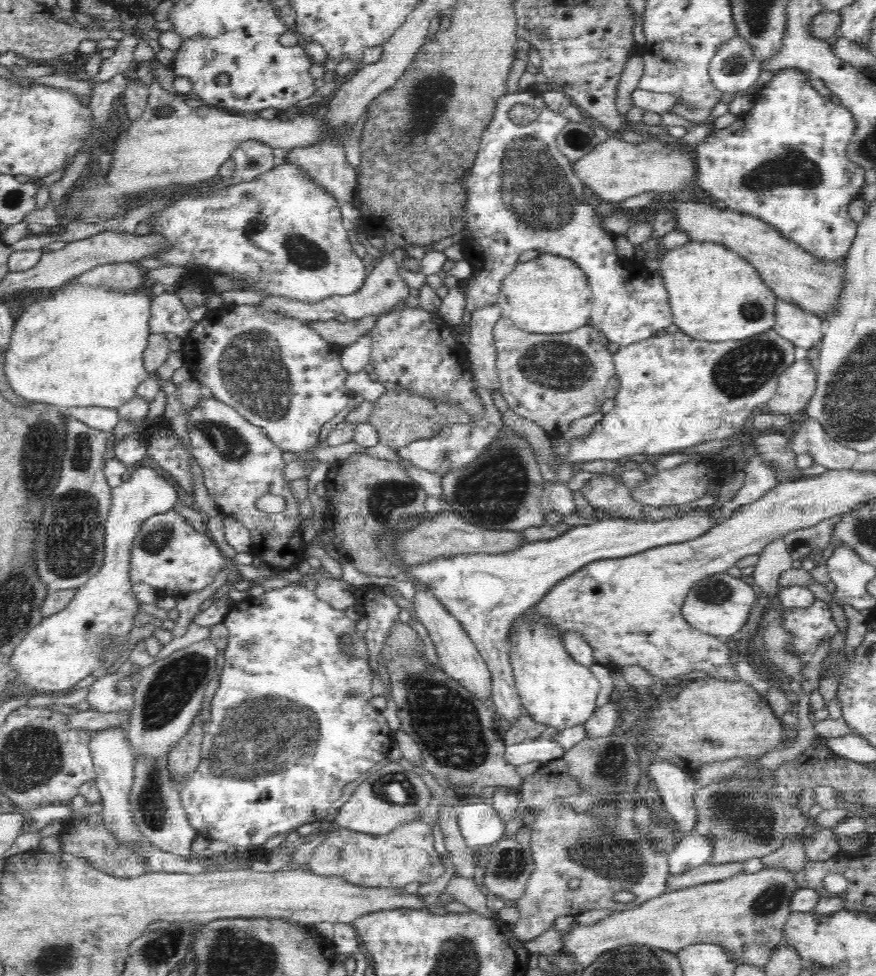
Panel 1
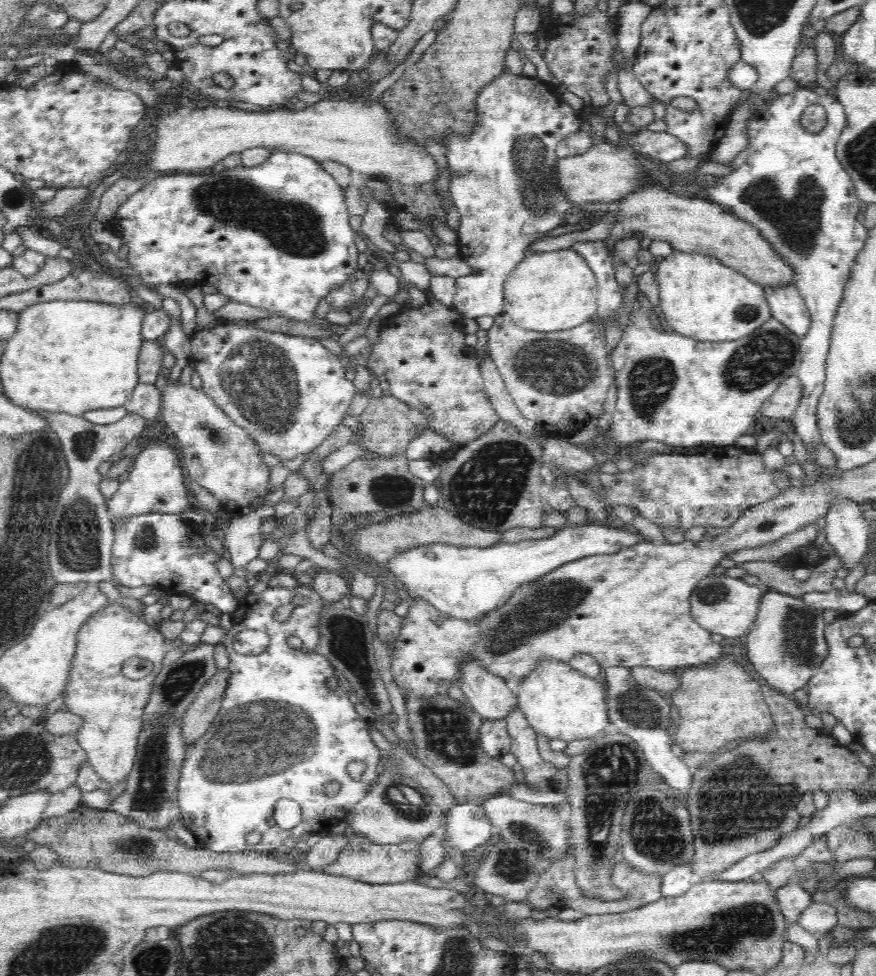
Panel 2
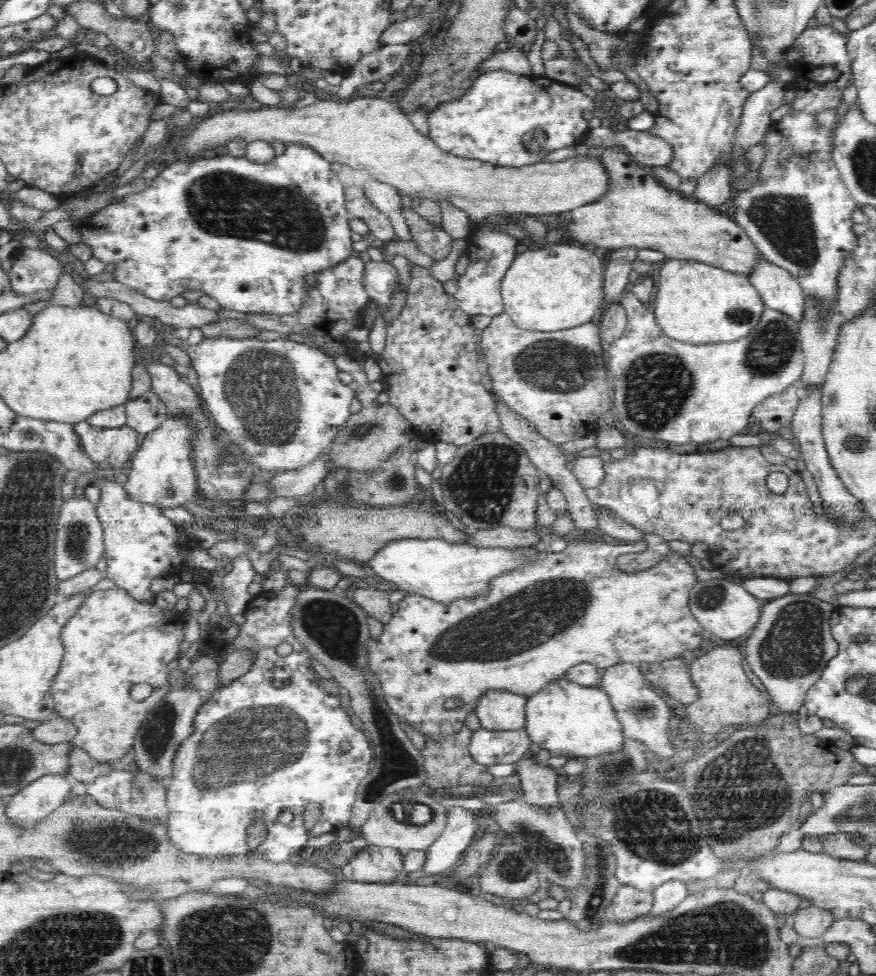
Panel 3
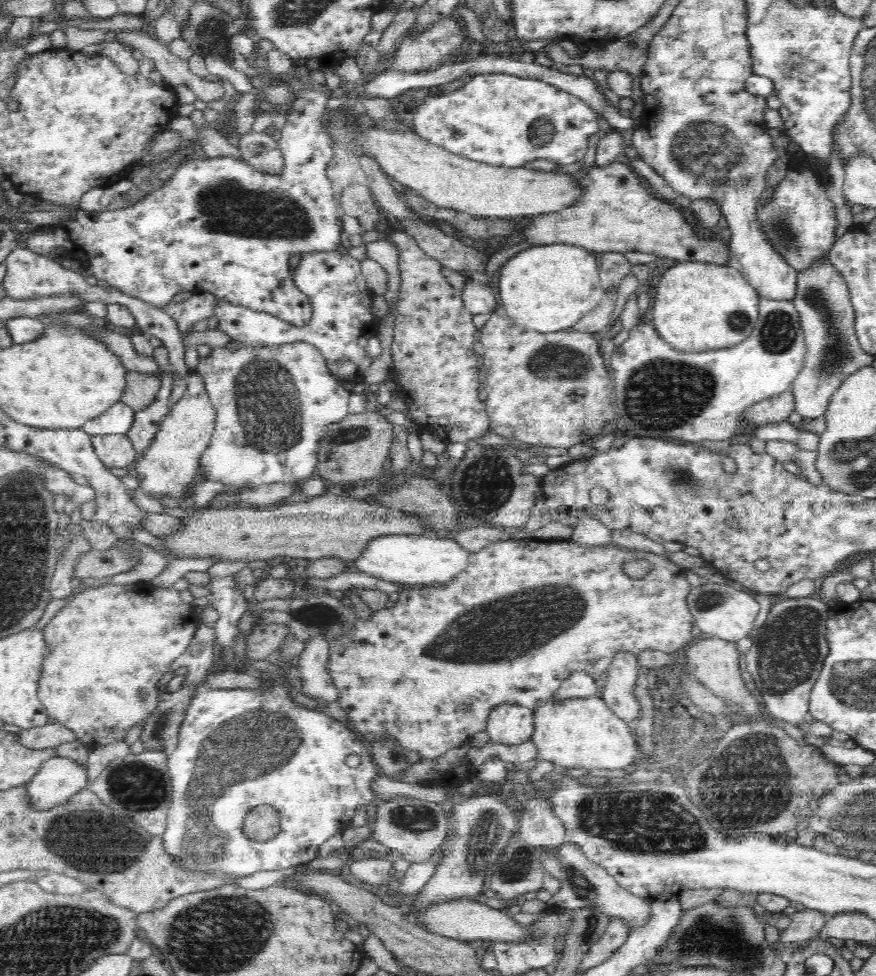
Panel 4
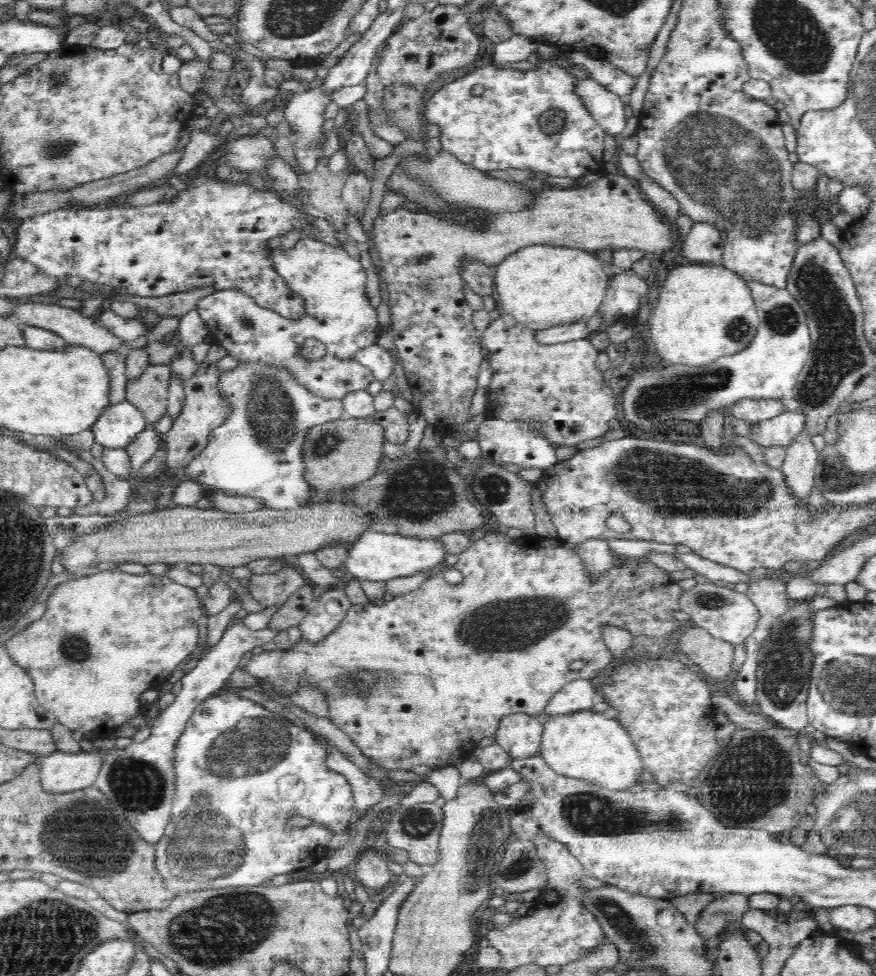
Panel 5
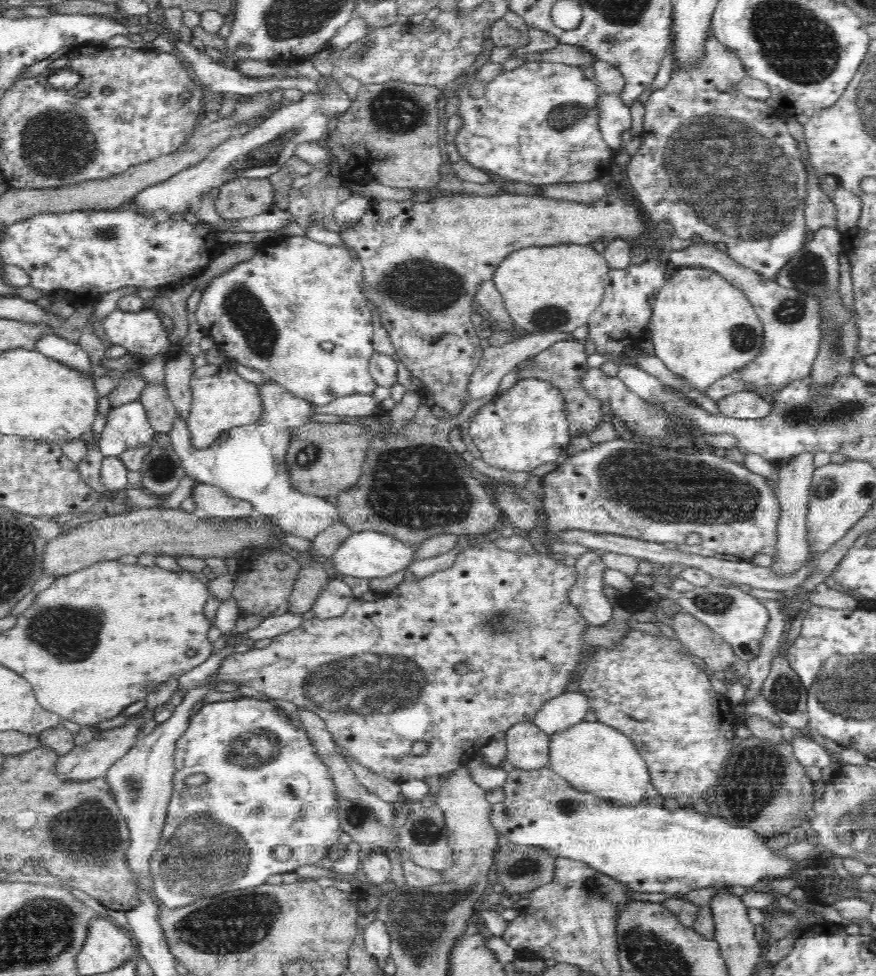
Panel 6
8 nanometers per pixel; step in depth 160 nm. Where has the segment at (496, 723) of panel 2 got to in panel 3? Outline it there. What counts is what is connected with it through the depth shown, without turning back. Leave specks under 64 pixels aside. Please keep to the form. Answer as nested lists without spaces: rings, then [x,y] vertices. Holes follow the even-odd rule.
[[[481,727],[473,732],[469,753],[472,758],[483,764],[484,766],[492,766],[495,764],[512,764],[518,763],[519,759],[525,758],[530,753],[531,738],[528,736],[527,730],[486,730]]]

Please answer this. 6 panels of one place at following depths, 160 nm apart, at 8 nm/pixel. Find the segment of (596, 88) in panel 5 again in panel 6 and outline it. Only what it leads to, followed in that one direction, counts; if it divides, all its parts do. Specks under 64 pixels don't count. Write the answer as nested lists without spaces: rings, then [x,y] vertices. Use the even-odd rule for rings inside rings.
[[[604,93],[598,98],[598,122],[601,135],[606,144],[613,149],[622,150],[622,134],[632,126],[630,107],[626,106],[616,94]]]

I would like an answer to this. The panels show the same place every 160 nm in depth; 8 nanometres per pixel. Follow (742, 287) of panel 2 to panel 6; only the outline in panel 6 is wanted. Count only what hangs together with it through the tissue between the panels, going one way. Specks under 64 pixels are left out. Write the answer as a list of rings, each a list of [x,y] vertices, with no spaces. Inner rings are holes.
[[[682,267],[671,278],[669,278],[657,291],[651,303],[653,305],[653,314],[650,318],[650,332],[651,339],[654,345],[654,352],[657,358],[674,373],[685,379],[698,391],[706,391],[711,385],[714,384],[718,379],[732,375],[751,364],[760,352],[764,349],[764,331],[763,324],[760,322],[759,316],[755,313],[754,307],[751,302],[747,299],[747,296],[733,284],[730,284],[721,274],[718,274],[714,269],[708,267]]]

